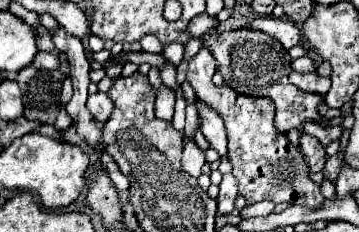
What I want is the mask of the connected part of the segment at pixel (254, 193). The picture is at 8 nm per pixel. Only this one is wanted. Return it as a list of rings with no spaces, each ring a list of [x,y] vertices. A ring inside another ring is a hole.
[[[201,47],[199,53],[189,61],[187,81],[195,89],[195,95],[207,101],[225,121],[227,129],[228,153],[233,163],[233,175],[239,181],[239,195],[245,197],[249,205],[259,201],[273,203],[297,203],[307,207],[321,207],[323,195],[319,185],[309,181],[309,169],[303,161],[303,155],[297,147],[287,141],[287,135],[279,133],[273,125],[275,107],[271,99],[265,97],[247,97],[233,91],[229,85],[213,85],[213,53],[207,47]]]

